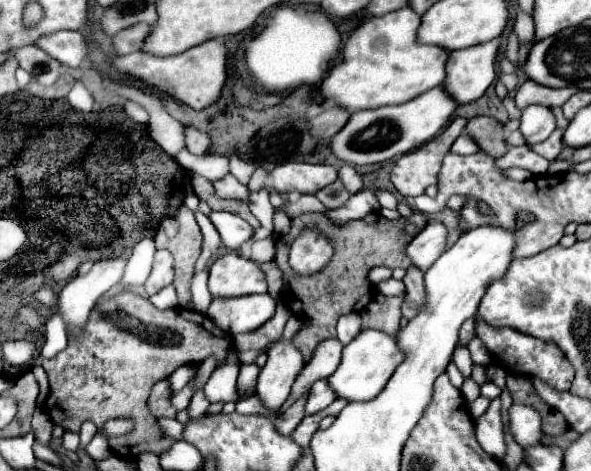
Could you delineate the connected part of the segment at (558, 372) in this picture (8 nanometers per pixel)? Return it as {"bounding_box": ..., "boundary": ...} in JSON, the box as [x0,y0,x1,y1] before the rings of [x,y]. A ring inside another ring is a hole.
{"bounding_box":[476,322,574,390],"boundary":[[[482,322],[476,324],[476,336],[494,354],[496,362],[512,362],[512,364],[506,364],[506,370],[522,374],[522,376],[538,376],[540,380],[544,380],[556,390],[570,390],[574,368],[566,360],[566,356],[560,352],[560,348],[554,348],[552,342],[544,342],[534,336],[520,334],[512,328],[492,328]]]}

